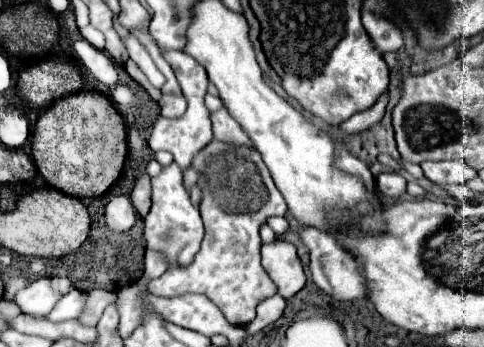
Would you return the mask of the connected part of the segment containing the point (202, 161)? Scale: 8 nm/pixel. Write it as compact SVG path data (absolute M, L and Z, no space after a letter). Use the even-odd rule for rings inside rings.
M212 140L210 144L206 144L206 148L202 148L194 160L192 160L192 168L200 174L198 176L198 186L202 190L202 200L200 200L200 214L204 220L204 228L206 228L206 236L202 240L202 248L196 254L194 262L186 268L168 268L158 280L152 280L148 290L154 296L160 298L176 298L182 294L202 294L206 298L210 298L220 312L224 314L224 318L234 324L234 326L242 326L246 322L250 322L256 316L256 306L274 296L276 294L276 286L272 284L270 276L266 274L266 270L260 264L260 226L266 224L266 220L270 216L284 216L286 214L286 202L280 194L280 190L276 188L270 170L266 168L260 152L256 148L250 146L232 146L220 140ZM218 196L234 196L234 210L240 212L226 212L222 210L222 206L218 204Z

